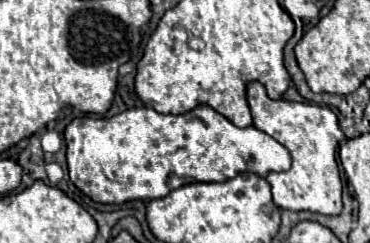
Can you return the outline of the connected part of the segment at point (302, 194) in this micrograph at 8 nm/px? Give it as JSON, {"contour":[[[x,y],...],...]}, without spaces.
{"contour":[[[248,85],[248,105],[254,117],[254,127],[274,137],[292,155],[292,167],[282,173],[268,173],[266,181],[272,187],[274,203],[290,211],[316,211],[322,215],[338,215],[342,211],[342,183],[336,163],[338,143],[344,133],[338,127],[338,117],[332,109],[314,103],[294,103],[286,99],[272,101],[264,85]]]}

